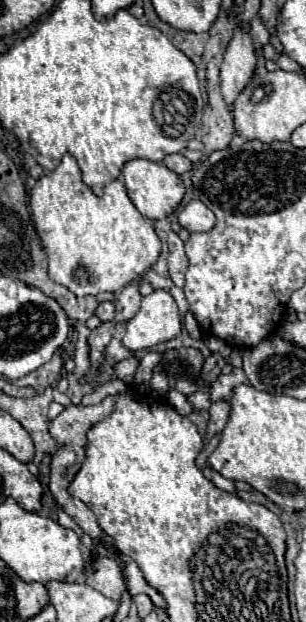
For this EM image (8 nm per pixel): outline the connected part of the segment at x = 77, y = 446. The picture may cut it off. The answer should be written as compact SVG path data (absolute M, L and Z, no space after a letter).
M106 396L106 398L104 398L100 404L96 404L96 406L76 406L76 404L68 404L68 406L64 408L64 412L60 412L60 414L52 420L52 424L50 424L50 434L52 434L52 438L54 438L56 444L58 444L58 450L56 450L56 454L52 456L52 464L50 464L50 492L52 492L52 496L56 498L56 502L62 506L62 510L64 510L66 514L70 514L70 516L78 522L78 526L80 526L86 534L90 534L96 542L100 542L100 536L102 536L102 530L100 530L100 526L98 526L98 522L96 522L96 516L90 512L90 508L88 508L84 502L72 500L72 496L68 494L68 486L70 486L72 478L76 476L76 472L80 470L82 462L84 462L88 428L94 426L94 424L98 424L100 420L108 418L108 416L114 412L114 408L116 408L116 396Z

